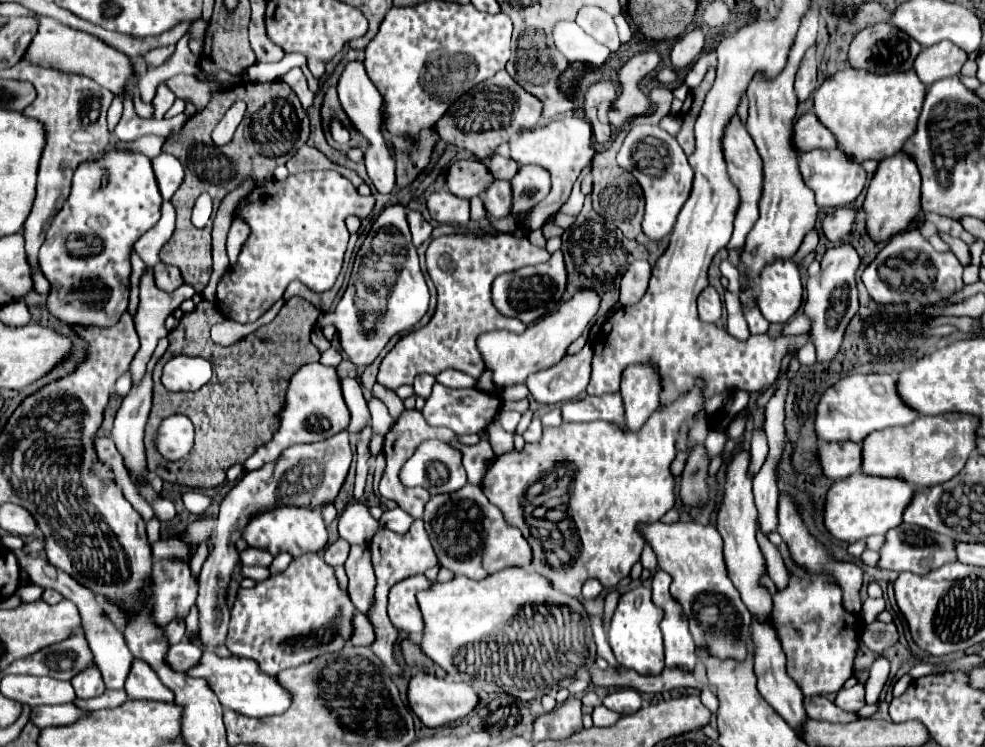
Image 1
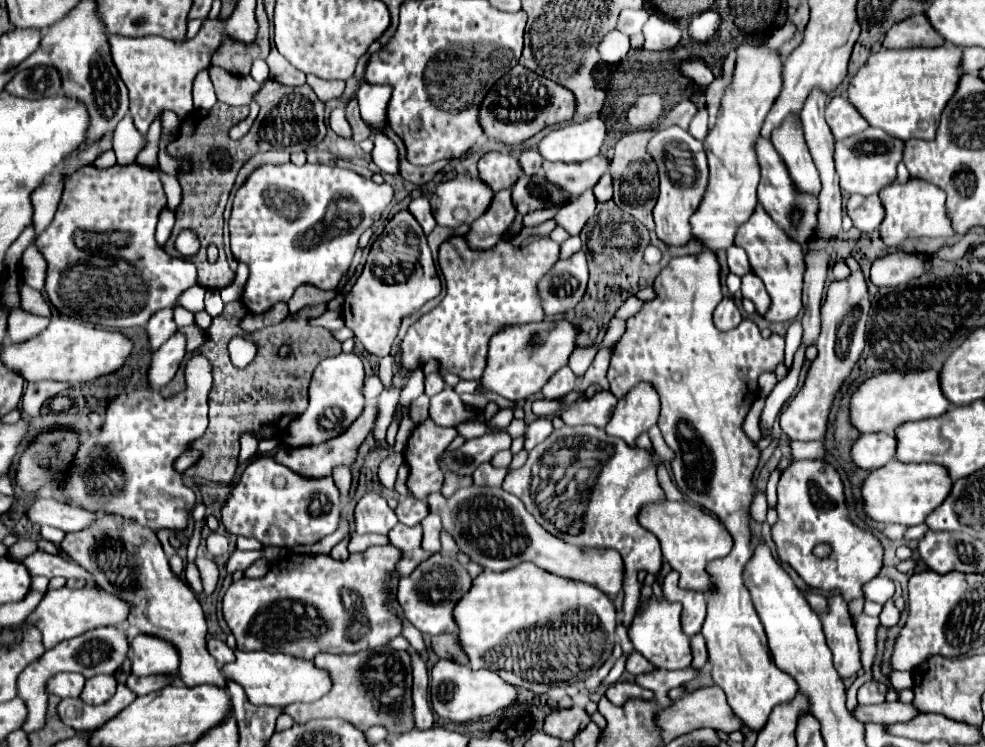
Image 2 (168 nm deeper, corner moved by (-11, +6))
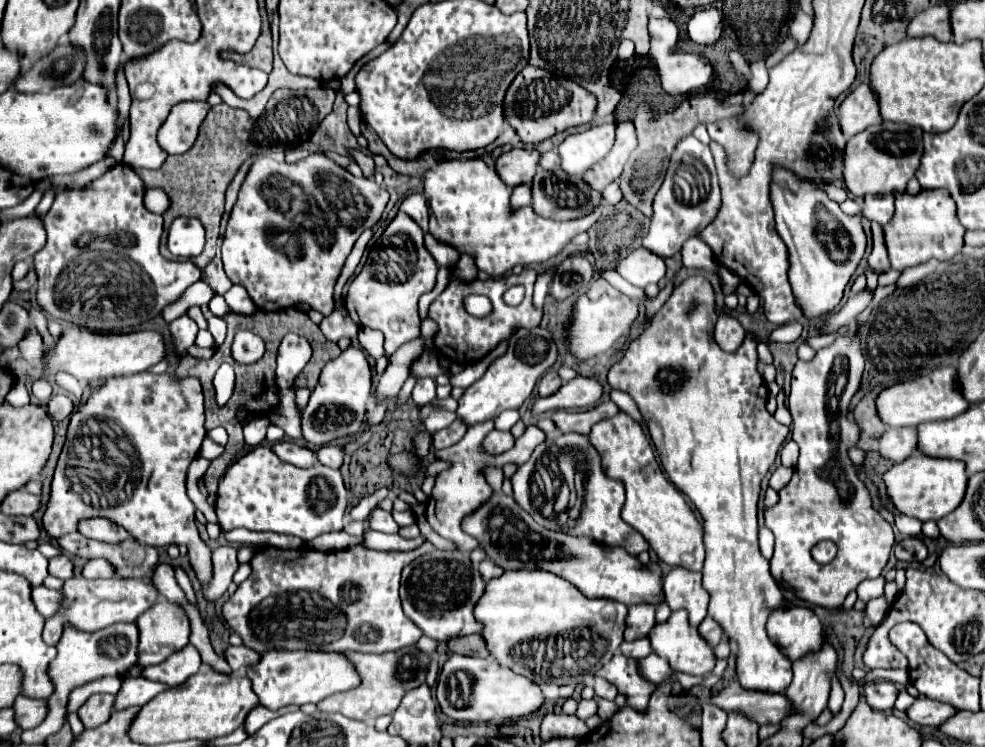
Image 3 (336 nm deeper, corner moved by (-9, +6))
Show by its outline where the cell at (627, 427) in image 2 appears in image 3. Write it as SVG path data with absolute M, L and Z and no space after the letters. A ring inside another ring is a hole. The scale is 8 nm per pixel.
M618 412L614 418L598 422L590 432L590 440L598 450L602 450L606 474L622 480L626 486L622 518L644 534L662 562L700 572L706 554L702 522L684 500L684 494L678 492L660 470L642 426L636 424L628 414Z

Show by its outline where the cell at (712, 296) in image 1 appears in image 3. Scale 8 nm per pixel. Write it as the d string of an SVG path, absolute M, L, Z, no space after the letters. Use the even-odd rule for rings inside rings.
M722 308L722 314L716 320L714 340L726 352L734 352L738 348L738 344L742 344L742 340L744 340L744 328L742 328L742 324L726 308Z

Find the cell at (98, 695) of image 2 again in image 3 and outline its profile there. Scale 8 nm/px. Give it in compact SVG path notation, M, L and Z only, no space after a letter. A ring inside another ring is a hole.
M92 694L78 710L78 716L86 728L96 728L104 724L112 714L114 696L112 694Z

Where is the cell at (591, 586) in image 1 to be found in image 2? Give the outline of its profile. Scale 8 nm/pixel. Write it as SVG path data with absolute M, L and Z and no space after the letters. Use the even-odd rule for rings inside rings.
M468 486L460 488L452 498L444 498L440 492L434 492L426 502L430 512L436 512L442 518L444 528L456 538L460 550L486 570L502 572L518 566L520 562L532 562L556 576L592 584L608 596L616 596L622 590L624 562L616 550L580 548L552 536L534 520L520 498L502 488Z

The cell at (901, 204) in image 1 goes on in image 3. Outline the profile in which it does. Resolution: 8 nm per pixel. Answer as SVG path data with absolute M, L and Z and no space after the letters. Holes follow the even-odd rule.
M946 188L934 190L920 190L918 194L908 192L894 192L894 216L884 226L884 240L888 248L888 258L894 270L906 270L910 266L922 264L930 258L948 260L962 250L962 236L964 228L958 224L956 204L950 198Z

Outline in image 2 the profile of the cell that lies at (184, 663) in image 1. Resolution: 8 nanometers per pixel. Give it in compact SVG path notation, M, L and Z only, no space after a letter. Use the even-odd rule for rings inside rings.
M216 638L208 640L208 652L210 652L218 662L220 662L220 666L224 666L224 664L228 664L228 662L236 660L236 658L234 658L234 650L232 650L232 648L228 648L228 644L226 644L226 642L216 640Z

